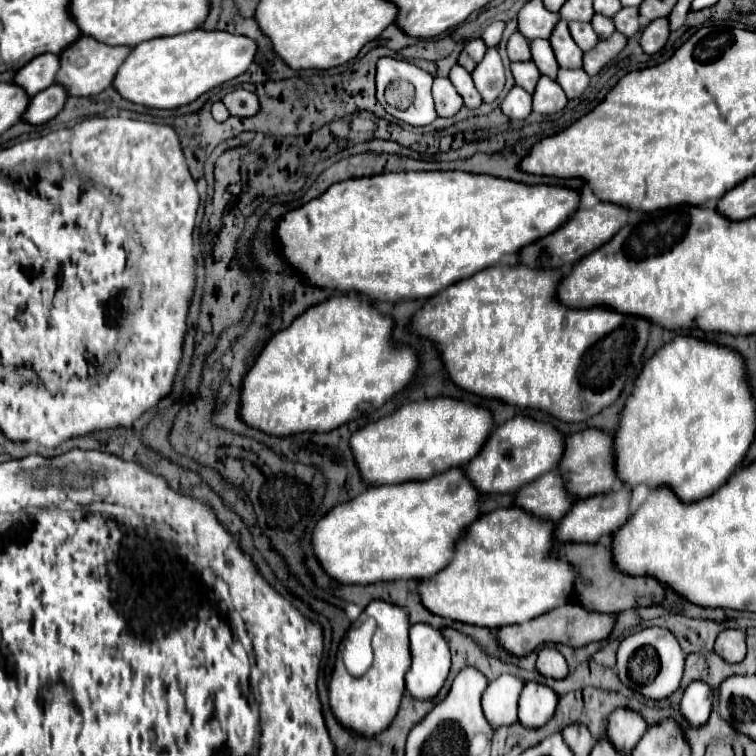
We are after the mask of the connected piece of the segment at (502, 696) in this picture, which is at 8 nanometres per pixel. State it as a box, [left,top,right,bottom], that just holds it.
[483,675,523,731]

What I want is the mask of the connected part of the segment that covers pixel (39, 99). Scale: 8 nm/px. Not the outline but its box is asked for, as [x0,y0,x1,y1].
[21,85,67,125]

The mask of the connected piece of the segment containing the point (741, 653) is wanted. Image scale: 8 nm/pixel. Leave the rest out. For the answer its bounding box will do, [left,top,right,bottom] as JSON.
[715,629,745,663]

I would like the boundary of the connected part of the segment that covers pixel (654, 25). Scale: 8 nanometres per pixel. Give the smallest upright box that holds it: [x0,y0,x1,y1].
[639,19,669,55]

